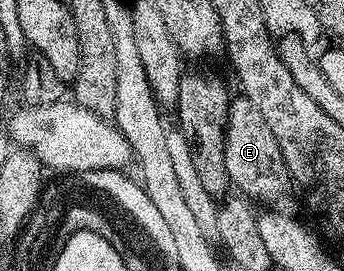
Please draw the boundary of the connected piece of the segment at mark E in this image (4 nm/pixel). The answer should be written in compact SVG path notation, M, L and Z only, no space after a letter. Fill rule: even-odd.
M244 97L234 98L229 105L229 116L225 129L226 165L230 184L238 187L242 196L250 200L262 199L265 205L277 205L291 188L291 176L285 168L285 158L271 133L271 125L251 101ZM253 198L253 199L252 199ZM273 202L273 203L269 203Z

